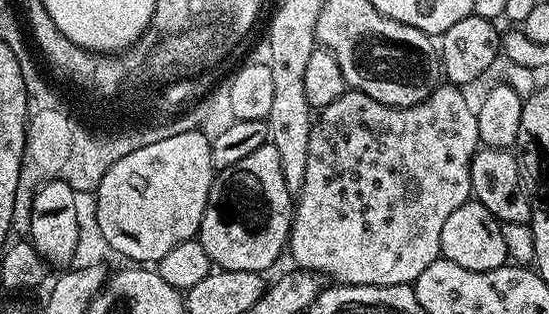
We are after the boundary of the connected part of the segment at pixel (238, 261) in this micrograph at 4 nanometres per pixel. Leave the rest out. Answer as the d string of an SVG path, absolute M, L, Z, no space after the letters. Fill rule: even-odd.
M269 143L261 145L252 151L252 155L244 155L244 159L232 163L232 167L217 170L196 240L202 244L204 251L208 251L211 266L265 274L266 268L276 264L278 256L287 248L295 204L295 198L288 191L288 183L284 183L284 167L280 167L280 154L276 147Z

